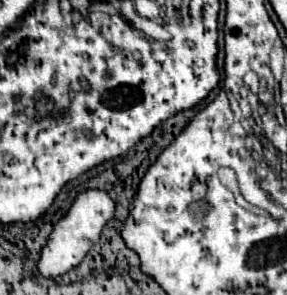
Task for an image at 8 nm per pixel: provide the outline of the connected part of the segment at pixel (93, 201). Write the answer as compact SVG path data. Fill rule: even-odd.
M88 189L80 195L76 195L72 207L68 209L68 213L64 217L60 217L58 225L54 225L46 245L42 247L40 259L38 259L38 271L44 277L54 277L54 275L62 275L62 273L70 271L72 267L76 267L86 257L92 243L100 239L100 231L110 221L112 213L114 213L114 201L110 199L110 195L106 191Z

